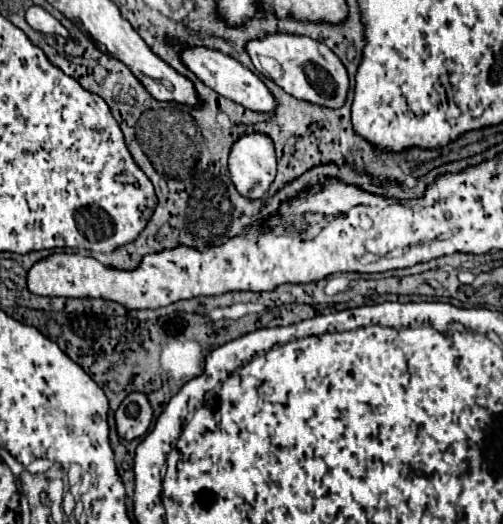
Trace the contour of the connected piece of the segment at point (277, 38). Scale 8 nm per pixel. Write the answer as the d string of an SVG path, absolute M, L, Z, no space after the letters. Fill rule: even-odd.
M268 32L260 38L252 38L244 44L254 68L262 72L266 78L270 78L274 84L278 84L284 92L308 100L326 108L340 108L346 100L348 92L348 74L340 58L318 40L312 40L308 36L296 36L296 34L284 34L284 32ZM264 60L274 62L276 70L268 70L264 66Z

